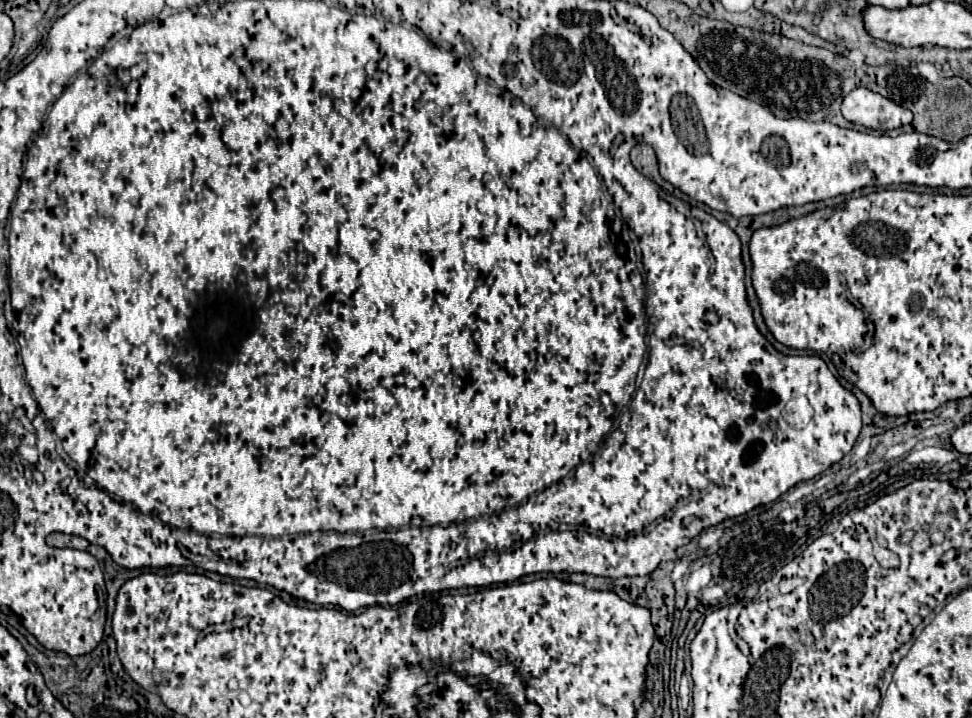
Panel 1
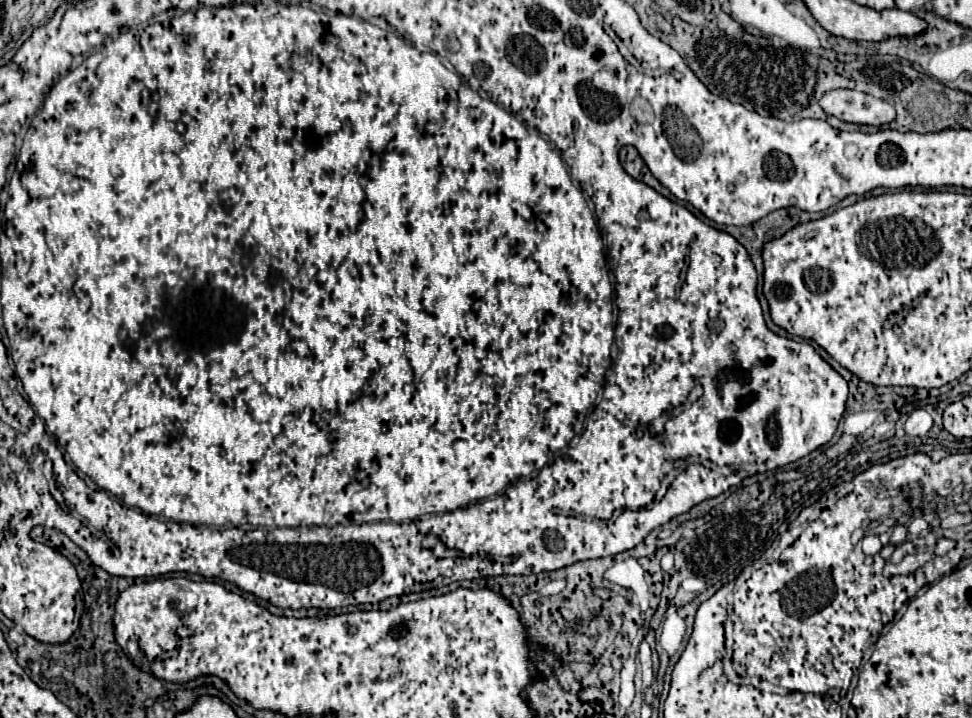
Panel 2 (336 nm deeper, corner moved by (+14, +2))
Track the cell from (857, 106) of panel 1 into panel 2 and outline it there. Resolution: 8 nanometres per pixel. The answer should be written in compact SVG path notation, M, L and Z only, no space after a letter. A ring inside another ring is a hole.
M829 90L819 104L827 114L843 122L885 126L895 120L895 108L889 102L857 90Z

